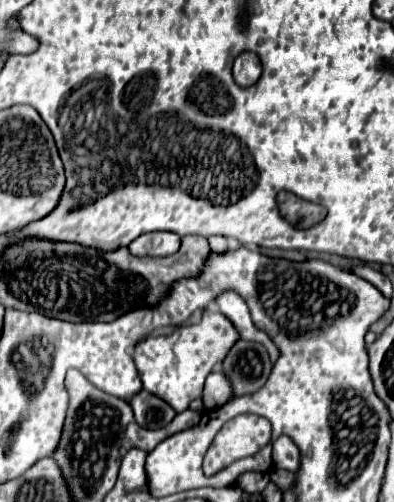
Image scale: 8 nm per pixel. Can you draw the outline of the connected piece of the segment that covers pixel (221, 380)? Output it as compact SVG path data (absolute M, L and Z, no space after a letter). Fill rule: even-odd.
M215 369L207 381L205 381L205 389L203 389L203 403L205 409L217 409L219 405L229 403L233 397L233 385L231 379L225 375L225 371Z

